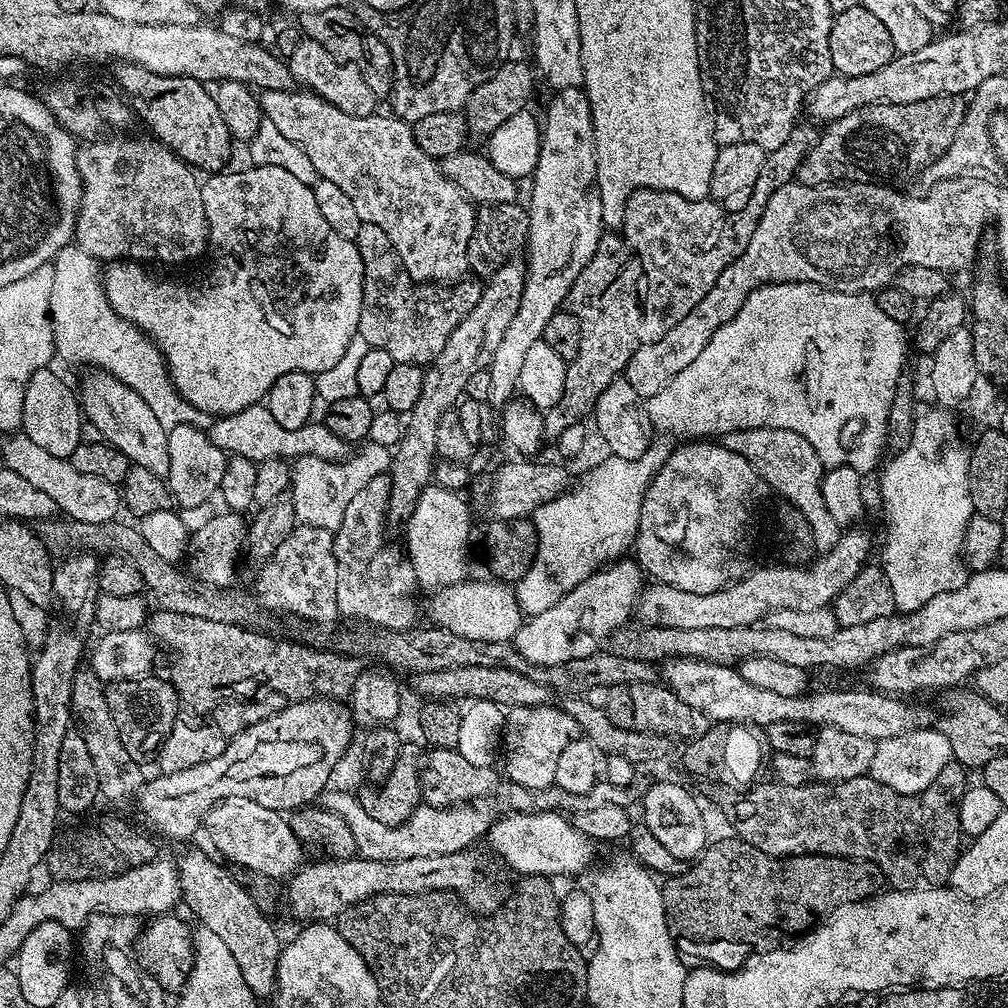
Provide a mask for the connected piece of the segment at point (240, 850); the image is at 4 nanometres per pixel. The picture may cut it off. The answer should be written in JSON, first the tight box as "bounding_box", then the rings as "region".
{"bounding_box":[202,796,305,878],"region":[[[235,796],[234,798],[226,798],[222,802],[218,802],[205,814],[202,828],[203,831],[208,831],[208,836],[212,839],[213,846],[221,852],[219,855],[225,861],[233,860],[234,863],[240,864],[236,866],[249,872],[284,878],[293,870],[299,869],[302,861],[305,859],[305,857],[303,858],[304,852],[302,849],[304,848],[302,843],[291,832],[287,819],[279,812],[266,810],[266,806],[258,806],[258,802],[250,802],[250,798],[238,798]]]}

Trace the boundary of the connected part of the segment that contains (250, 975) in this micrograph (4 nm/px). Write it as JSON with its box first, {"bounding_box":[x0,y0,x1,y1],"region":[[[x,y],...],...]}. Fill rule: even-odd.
{"bounding_box":[175,848,282,997],"region":[[[188,848],[180,857],[175,857],[183,907],[188,907],[200,919],[199,923],[210,930],[210,934],[222,938],[226,950],[234,954],[234,962],[238,962],[238,970],[242,970],[242,978],[246,986],[250,986],[253,996],[271,997],[276,990],[282,939],[268,921],[271,920],[269,913],[263,912],[248,891],[236,881],[235,875],[231,871],[228,873],[223,868],[225,865],[216,860],[211,860],[200,848]]]}

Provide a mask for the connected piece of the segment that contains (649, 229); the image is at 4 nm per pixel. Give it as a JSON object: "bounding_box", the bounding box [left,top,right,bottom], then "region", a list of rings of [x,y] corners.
{"bounding_box":[544,131,810,442],"region":[[[799,131],[792,132],[778,150],[767,153],[762,162],[762,174],[758,174],[758,182],[754,186],[754,194],[750,194],[750,202],[742,206],[742,210],[728,212],[721,204],[711,198],[691,200],[682,194],[673,192],[655,192],[653,188],[640,188],[632,194],[624,207],[624,221],[620,223],[618,235],[624,239],[624,248],[628,257],[624,265],[616,272],[616,252],[608,245],[601,243],[600,248],[590,258],[590,262],[578,274],[578,278],[570,286],[566,301],[567,311],[578,318],[578,326],[582,326],[582,342],[578,346],[578,354],[567,361],[566,386],[562,386],[562,398],[554,402],[544,412],[544,439],[554,442],[563,431],[575,424],[584,424],[595,413],[596,403],[602,390],[610,386],[624,371],[624,367],[634,358],[634,350],[642,350],[650,342],[658,342],[662,334],[674,330],[706,294],[718,282],[718,274],[746,250],[750,237],[754,235],[754,226],[758,226],[758,218],[762,218],[762,210],[766,210],[766,202],[782,186],[793,183],[795,174],[809,150],[810,140],[800,136]]]}

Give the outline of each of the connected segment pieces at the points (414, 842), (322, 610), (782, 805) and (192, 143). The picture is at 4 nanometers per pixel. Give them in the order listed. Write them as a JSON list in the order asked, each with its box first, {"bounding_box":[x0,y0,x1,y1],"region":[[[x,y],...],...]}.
[{"bounding_box":[322,790,490,860],"region":[[[328,790],[323,793],[322,806],[328,811],[341,815],[345,819],[349,830],[357,842],[357,853],[366,860],[405,860],[406,858],[430,858],[442,854],[454,854],[471,849],[476,839],[487,833],[490,816],[480,809],[480,806],[457,806],[455,808],[432,808],[428,804],[421,803],[414,810],[412,817],[401,824],[387,824],[386,822],[374,822],[366,810],[362,810],[359,799],[352,792],[340,792]]]},{"bounding_box":[254,524,340,624],"region":[[[300,524],[270,554],[270,558],[259,565],[256,576],[256,588],[254,595],[261,607],[272,612],[289,612],[292,616],[297,616],[300,620],[309,620],[312,624],[332,624],[338,620],[340,611],[336,601],[336,591],[338,590],[338,562],[334,558],[333,533],[322,530],[318,526]]]},{"bounding_box":[752,763,970,892],"region":[[[950,763],[926,790],[913,796],[882,786],[882,782],[870,774],[835,782],[809,782],[802,786],[757,782],[752,789],[762,798],[762,814],[772,824],[780,822],[780,834],[782,830],[798,830],[802,824],[814,824],[814,818],[810,822],[808,818],[792,820],[798,814],[826,812],[818,834],[806,832],[806,826],[800,828],[804,834],[798,836],[796,832],[796,840],[804,840],[798,848],[810,848],[800,850],[800,856],[841,856],[847,860],[874,862],[884,871],[887,883],[895,891],[909,892],[943,888],[948,884],[954,862],[962,851],[958,806],[962,794],[970,786],[967,775],[964,765]]]},{"bounding_box":[116,63,234,174],"region":[[[121,63],[117,68],[120,68],[116,72],[117,78],[120,79],[121,89],[119,88],[119,91],[126,97],[133,113],[138,117],[139,123],[141,120],[153,132],[149,133],[159,143],[180,157],[185,164],[201,173],[204,171],[204,174],[215,174],[229,167],[228,159],[232,156],[234,141],[232,135],[228,132],[226,122],[222,122],[222,113],[219,112],[216,105],[215,95],[209,89],[207,92],[204,89],[207,87],[201,81],[185,76],[154,74],[137,64]]]}]

